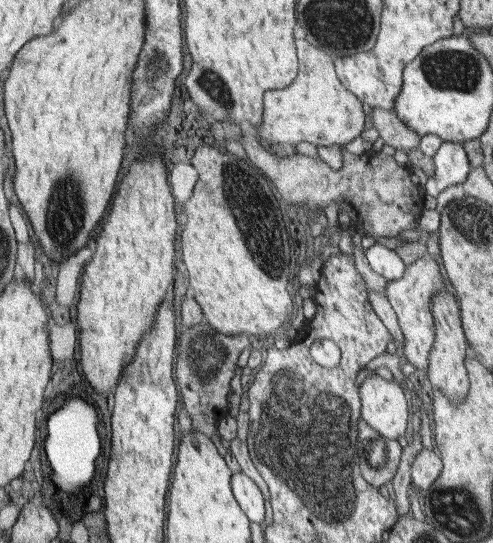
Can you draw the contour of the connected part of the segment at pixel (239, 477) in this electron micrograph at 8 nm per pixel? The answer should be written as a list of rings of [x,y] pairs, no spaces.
[[[236,473],[231,477],[233,496],[237,499],[242,511],[252,523],[264,524],[264,500],[257,483],[245,473]]]

